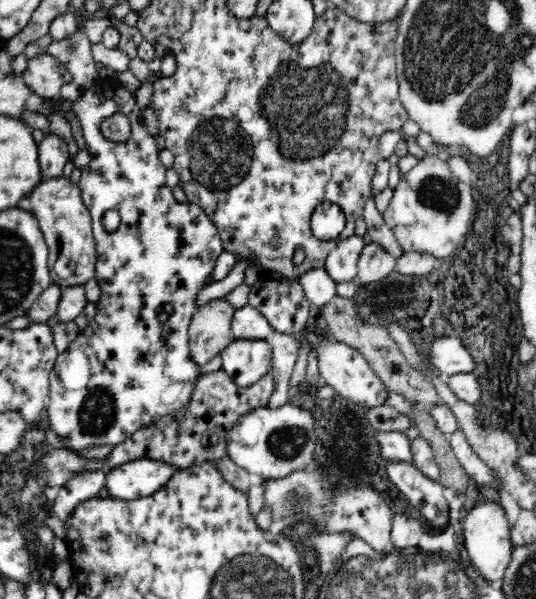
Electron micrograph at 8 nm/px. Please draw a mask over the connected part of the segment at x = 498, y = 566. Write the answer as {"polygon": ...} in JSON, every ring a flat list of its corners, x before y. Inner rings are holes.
{"polygon":[[482,501,466,515,464,521,464,549,470,564,480,579,488,583,500,582,511,560,512,546,508,539,510,527,503,507,491,501]]}

